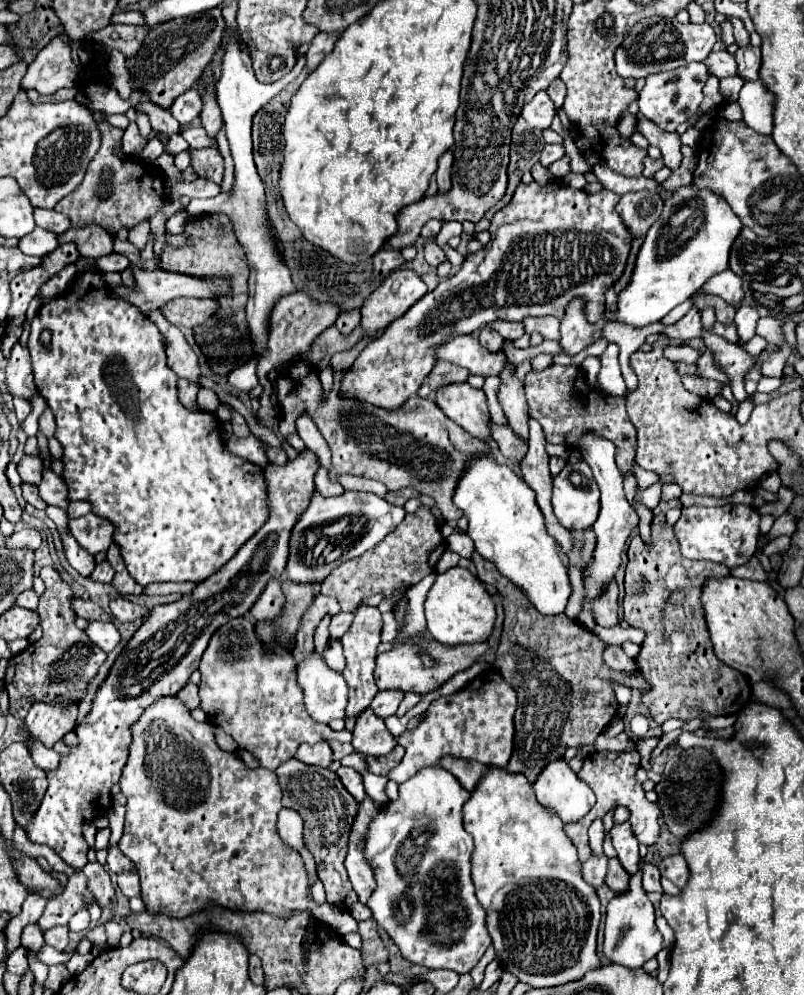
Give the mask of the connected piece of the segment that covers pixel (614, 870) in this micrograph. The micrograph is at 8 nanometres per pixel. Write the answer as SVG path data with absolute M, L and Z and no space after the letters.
M610 859L610 861L608 861L606 885L608 885L612 891L616 891L616 893L624 893L624 891L628 891L630 875L626 875L626 869L620 867L618 859Z

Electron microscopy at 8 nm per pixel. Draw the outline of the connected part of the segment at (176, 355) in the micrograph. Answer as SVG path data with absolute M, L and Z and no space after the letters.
M162 309L152 311L148 317L158 325L158 329L164 335L166 353L168 353L168 367L178 377L190 379L192 383L200 383L202 371L200 370L198 356L192 351L192 347L188 345L188 341L182 335L182 331L176 325L166 323L166 317L162 315Z

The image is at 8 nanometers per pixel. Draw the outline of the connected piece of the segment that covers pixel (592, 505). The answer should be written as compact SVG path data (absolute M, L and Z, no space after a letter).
M580 461L576 465L566 465L564 471L552 477L552 507L554 515L560 521L562 527L566 529L576 529L582 531L586 527L592 527L592 523L598 517L598 507L600 507L600 491L596 489L596 481L592 477L590 467Z

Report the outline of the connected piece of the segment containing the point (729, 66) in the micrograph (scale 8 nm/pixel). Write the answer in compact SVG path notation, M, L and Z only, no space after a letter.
M712 51L708 57L706 57L706 67L712 75L716 75L718 79L722 77L730 77L730 75L738 75L738 63L736 63L736 57L728 51Z

